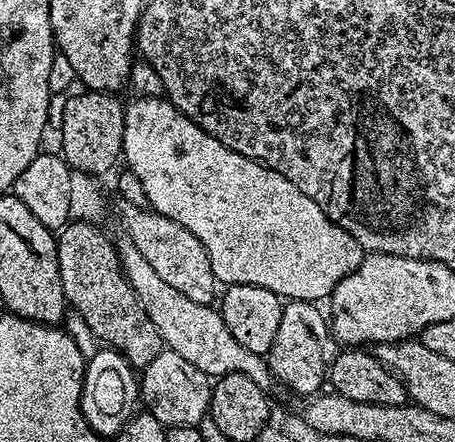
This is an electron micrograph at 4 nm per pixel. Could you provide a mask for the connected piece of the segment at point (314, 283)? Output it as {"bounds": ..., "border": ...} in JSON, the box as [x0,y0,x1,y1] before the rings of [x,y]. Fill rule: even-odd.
{"bounds":[122,96,365,303],"border":[[[162,96],[159,97],[139,97],[132,105],[128,104],[125,108],[122,160],[125,162],[126,168],[131,169],[133,175],[137,175],[137,179],[141,179],[141,187],[145,187],[147,205],[161,215],[176,220],[177,223],[187,228],[200,240],[201,246],[203,246],[211,260],[213,275],[224,286],[256,285],[273,291],[281,299],[290,299],[292,301],[319,303],[322,302],[322,297],[323,300],[330,298],[331,292],[335,290],[337,285],[363,261],[365,250],[357,243],[357,239],[353,239],[353,235],[345,232],[340,225],[331,222],[325,215],[323,208],[317,203],[313,203],[313,199],[309,199],[309,195],[305,195],[305,191],[293,187],[293,183],[288,177],[273,171],[269,166],[263,165],[259,161],[249,159],[237,151],[225,147],[225,143],[213,139],[213,135],[209,135],[197,123],[193,123],[193,119],[185,116],[176,105],[171,104]]]}

